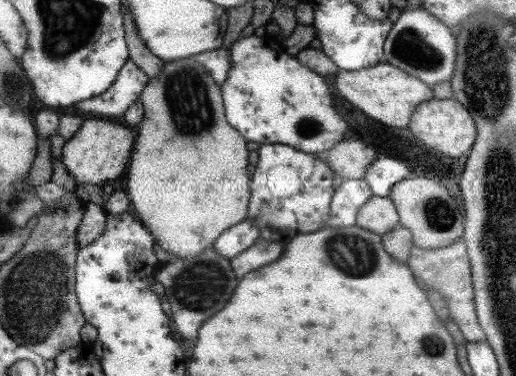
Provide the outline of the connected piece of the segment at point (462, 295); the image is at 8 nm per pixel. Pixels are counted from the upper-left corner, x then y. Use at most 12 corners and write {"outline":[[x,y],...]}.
{"outline":[[464,240],[439,249],[413,246],[413,265],[443,295],[468,342],[486,341],[475,311]]}

